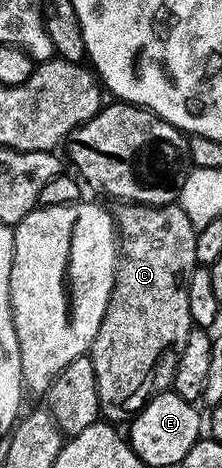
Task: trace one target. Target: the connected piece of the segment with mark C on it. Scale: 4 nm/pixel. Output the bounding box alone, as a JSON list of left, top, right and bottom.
[88,202,199,407]

